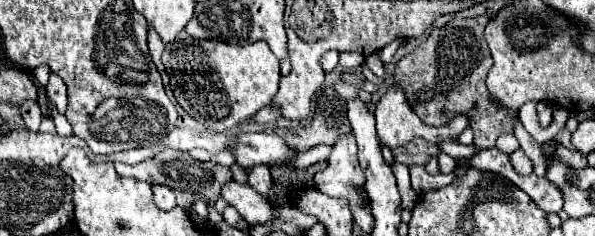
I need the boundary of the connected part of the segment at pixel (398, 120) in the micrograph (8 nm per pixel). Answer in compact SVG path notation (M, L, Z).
M392 84L386 94L380 98L378 106L376 106L376 130L378 130L378 140L380 140L380 146L390 146L390 148L396 148L396 146L404 146L408 144L412 138L424 138L428 142L440 142L440 140L456 140L456 136L460 134L465 128L468 127L468 117L464 115L456 116L450 124L446 124L444 128L430 128L430 126L424 126L422 120L418 120L418 114L410 108L410 104L406 104L406 96L404 92L398 88L398 84Z

